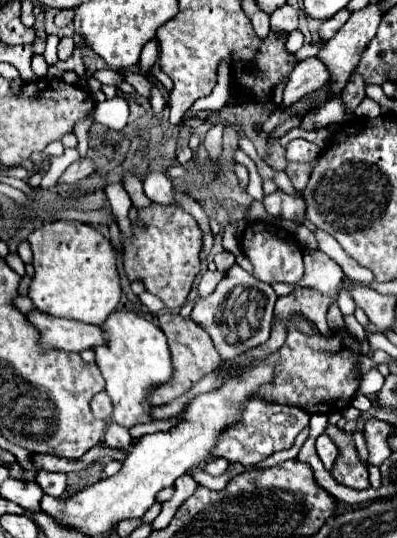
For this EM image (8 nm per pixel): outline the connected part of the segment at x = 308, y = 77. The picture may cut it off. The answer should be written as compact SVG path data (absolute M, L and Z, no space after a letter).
M306 58L290 74L290 80L284 88L284 98L282 98L280 108L290 108L292 104L296 104L300 98L310 94L312 90L320 90L320 86L324 86L326 80L328 80L326 68L322 68L318 60Z

